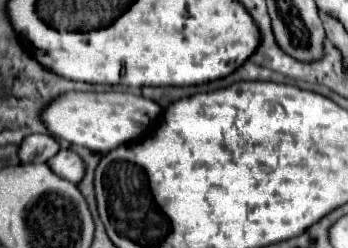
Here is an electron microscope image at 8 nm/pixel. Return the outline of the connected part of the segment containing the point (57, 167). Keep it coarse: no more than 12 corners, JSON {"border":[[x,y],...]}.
{"border":[[64,148],[50,160],[50,168],[78,184],[86,172],[84,160]]}

